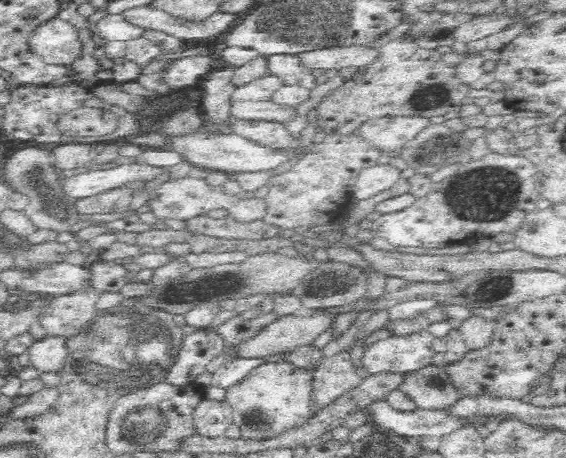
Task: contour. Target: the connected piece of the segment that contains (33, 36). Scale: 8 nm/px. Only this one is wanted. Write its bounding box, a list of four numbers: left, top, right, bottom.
[26,16,81,67]

